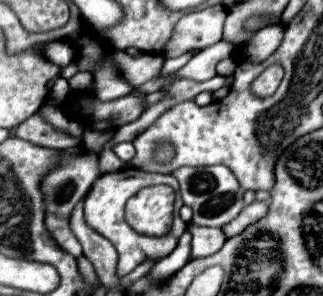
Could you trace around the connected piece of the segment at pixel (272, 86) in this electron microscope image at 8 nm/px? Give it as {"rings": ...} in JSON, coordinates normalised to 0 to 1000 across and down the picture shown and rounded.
{"rings":[[[848,216],[848,223],[824,230],[824,236],[805,250],[805,264],[793,264],[793,270],[780,277],[780,291],[774,291],[780,318],[799,318],[799,324],[811,324],[811,331],[830,331],[836,318],[854,311],[861,284],[873,277],[873,257],[879,257],[873,223]]]}

